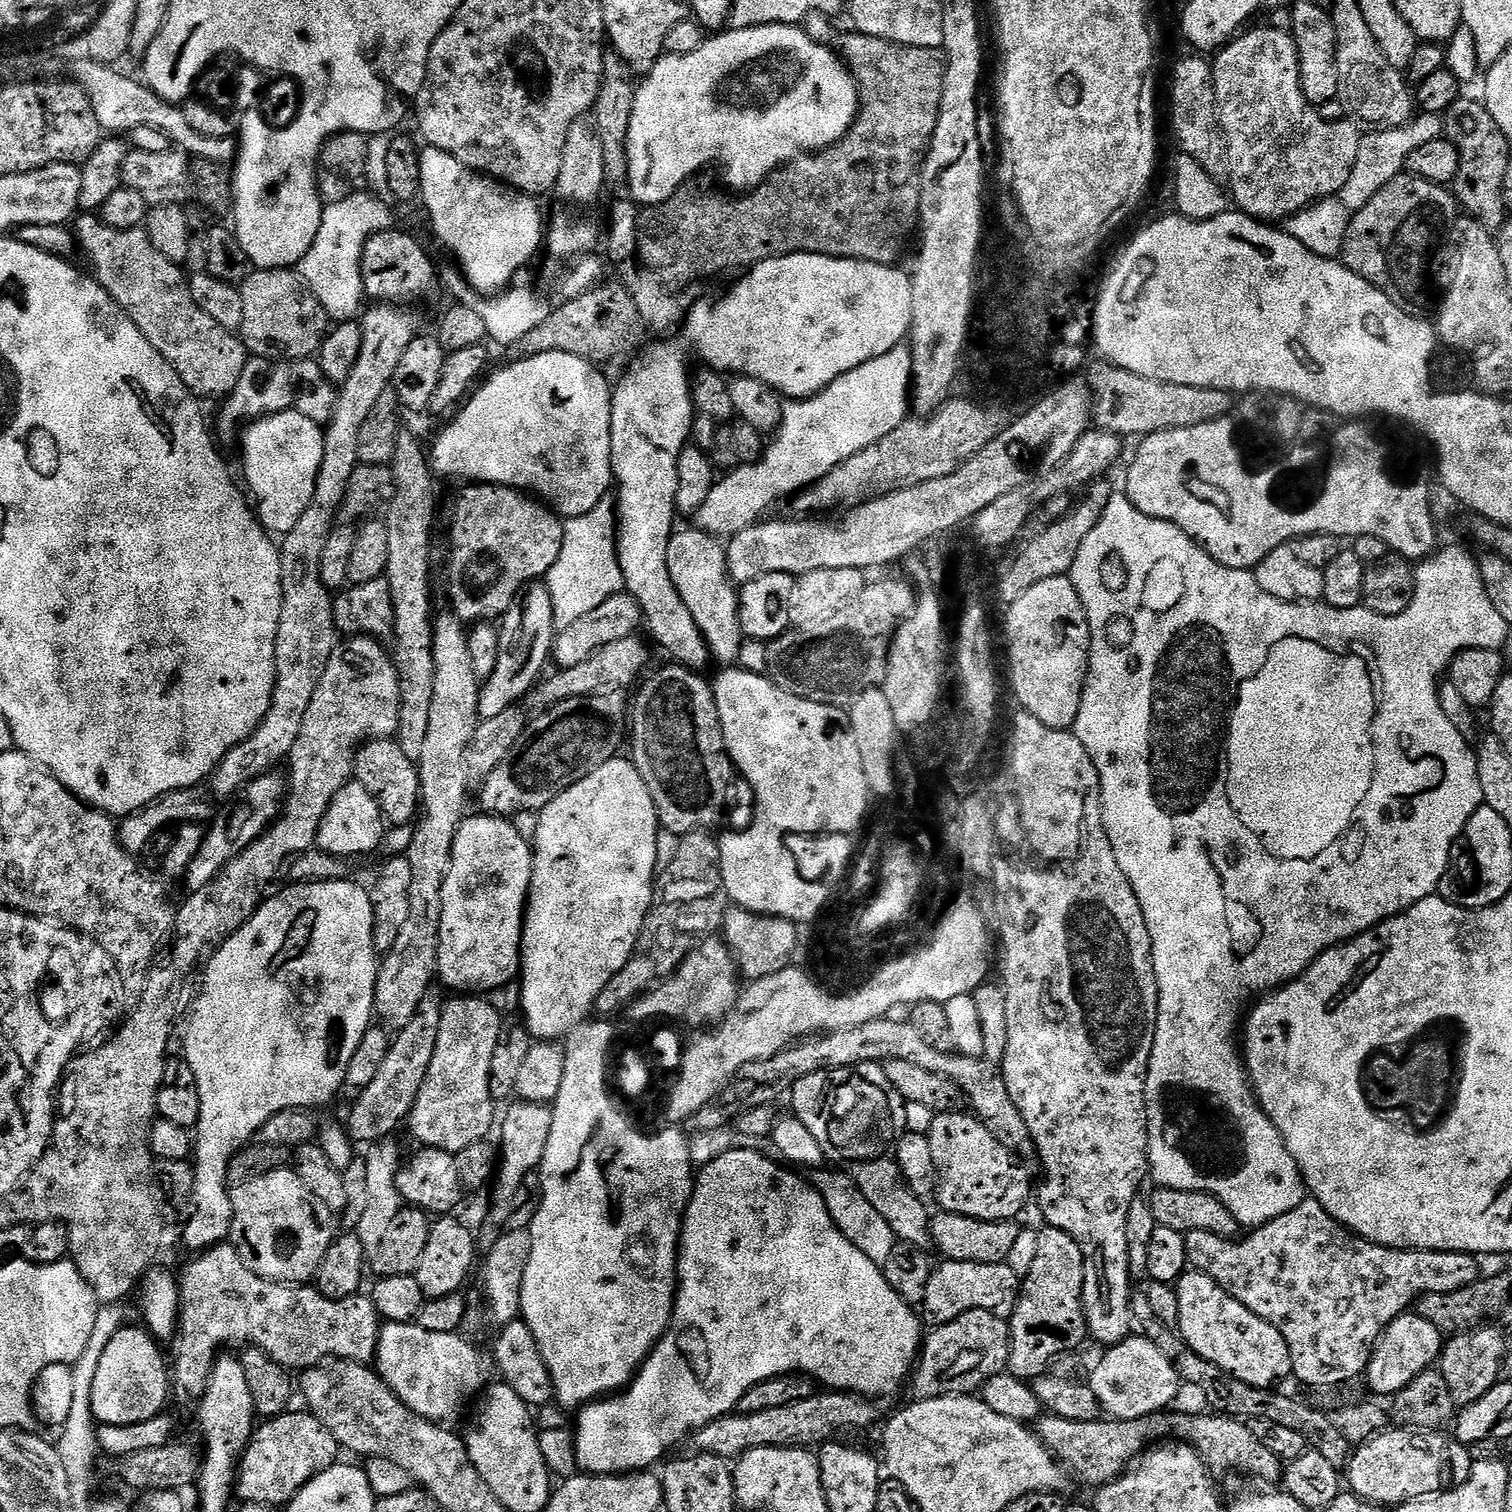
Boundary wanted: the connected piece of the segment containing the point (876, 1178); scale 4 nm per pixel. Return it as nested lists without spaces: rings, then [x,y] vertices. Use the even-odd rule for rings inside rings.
[[[824,1072],[809,1074],[807,1078],[802,1078],[802,1082],[792,1087],[790,1101],[792,1100],[793,1109],[791,1108],[791,1111],[796,1119],[802,1122],[802,1126],[806,1126],[806,1130],[810,1130],[810,1134],[814,1134],[814,1138],[818,1138],[818,1146],[822,1146],[825,1157],[852,1177],[856,1187],[866,1195],[870,1206],[873,1206],[874,1210],[889,1223],[899,1241],[916,1247],[929,1247],[931,1245],[930,1212],[926,1210],[927,1203],[921,1197],[914,1195],[904,1181],[904,1176],[895,1159],[897,1140],[888,1140],[888,1144],[880,1144],[880,1148],[876,1148],[880,1156],[868,1156],[868,1164],[864,1164],[864,1160],[860,1160],[860,1164],[852,1164],[852,1160],[843,1160],[840,1163],[840,1156],[836,1156],[840,1148],[832,1144],[832,1132],[828,1132],[826,1114],[814,1114],[814,1098],[816,1098],[816,1110],[822,1110],[822,1104],[818,1104],[820,1102],[818,1094],[822,1094],[822,1088],[824,1088]]]

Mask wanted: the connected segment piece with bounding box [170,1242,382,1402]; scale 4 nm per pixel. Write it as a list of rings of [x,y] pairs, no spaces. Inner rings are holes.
[[[231,1243],[201,1251],[181,1272],[180,1319],[176,1344],[176,1361],[171,1361],[170,1376],[174,1381],[174,1396],[180,1400],[199,1401],[210,1382],[210,1374],[222,1350],[236,1350],[241,1346],[261,1348],[282,1367],[289,1370],[303,1370],[323,1365],[325,1362],[349,1360],[355,1364],[371,1365],[376,1358],[376,1347],[380,1341],[382,1317],[376,1311],[371,1295],[357,1294],[350,1298],[331,1300],[314,1286],[277,1284],[267,1280],[242,1262]]]

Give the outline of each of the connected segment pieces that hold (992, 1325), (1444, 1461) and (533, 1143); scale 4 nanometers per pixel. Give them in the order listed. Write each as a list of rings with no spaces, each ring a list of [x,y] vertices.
[[[970,1310],[957,1320],[935,1325],[932,1333],[925,1335],[916,1362],[916,1367],[910,1377],[913,1401],[929,1400],[939,1396],[971,1396],[979,1393],[990,1378],[1001,1375],[1008,1367],[1010,1358],[1010,1338],[1012,1329],[1009,1321],[1002,1316],[990,1314],[990,1310]]]
[[[1432,1430],[1392,1431],[1373,1436],[1353,1451],[1346,1465],[1346,1484],[1354,1495],[1377,1506],[1395,1506],[1414,1498],[1434,1496],[1470,1478],[1474,1456],[1465,1445]]]
[[[512,1102],[502,1112],[502,1119],[498,1124],[500,1140],[498,1139],[498,1171],[494,1177],[492,1192],[492,1213],[488,1216],[488,1224],[492,1228],[503,1229],[512,1211],[516,1208],[516,1199],[528,1180],[528,1175],[539,1169],[542,1158],[548,1155],[546,1142],[554,1135],[554,1112],[547,1104],[525,1104]]]

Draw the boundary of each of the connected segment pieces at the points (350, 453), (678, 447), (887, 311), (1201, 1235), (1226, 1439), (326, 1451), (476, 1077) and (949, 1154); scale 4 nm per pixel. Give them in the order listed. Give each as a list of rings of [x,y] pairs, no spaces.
[[[381,303],[379,306],[372,306],[367,312],[368,309],[359,321],[362,351],[358,353],[358,362],[354,365],[350,378],[339,385],[336,407],[332,411],[332,419],[326,425],[324,454],[322,466],[318,470],[318,482],[314,486],[314,498],[310,506],[306,506],[306,514],[298,518],[298,526],[283,533],[282,543],[279,545],[282,606],[276,635],[276,689],[272,695],[270,710],[256,731],[250,734],[250,738],[230,749],[226,758],[222,758],[220,767],[203,784],[174,790],[143,808],[141,812],[134,812],[119,821],[120,845],[130,856],[139,857],[140,852],[147,850],[148,843],[163,828],[171,829],[182,824],[207,825],[251,780],[279,769],[276,767],[291,757],[294,742],[298,742],[302,718],[306,718],[310,698],[314,698],[314,690],[318,690],[318,682],[338,643],[336,619],[332,613],[334,596],[322,582],[322,549],[326,547],[333,528],[337,527],[342,498],[346,498],[350,478],[360,464],[358,434],[362,434],[362,426],[370,415],[370,410],[374,410],[374,402],[378,402],[378,398],[382,398],[382,394],[392,388],[394,370],[398,370],[398,362],[402,362],[406,346],[410,346],[412,339],[418,335],[416,316],[407,307]]]
[[[656,343],[660,344],[650,345],[644,353],[641,351],[635,357],[637,360],[633,362],[632,369],[621,378],[620,385],[615,385],[612,393],[612,474],[618,488],[620,484],[616,553],[625,589],[640,607],[643,627],[644,624],[648,627],[649,634],[672,655],[669,657],[673,661],[700,670],[710,660],[707,642],[695,624],[694,614],[690,614],[686,603],[679,597],[667,569],[668,547],[674,535],[672,523],[678,520],[678,458],[692,435],[692,382],[683,350],[676,344]]]
[[[803,252],[789,256],[771,256],[766,262],[747,269],[741,276],[744,277],[721,300],[700,300],[693,308],[689,307],[682,325],[685,342],[696,351],[698,359],[704,360],[700,362],[714,372],[758,378],[758,382],[766,382],[766,386],[770,386],[784,398],[807,398],[815,396],[823,388],[829,388],[836,379],[845,376],[850,370],[901,347],[909,339],[912,330],[912,303],[914,302],[912,277],[905,269],[903,272],[900,266],[875,264],[865,260],[836,260],[832,256]]]
[[[1305,1198],[1294,1210],[1290,1210],[1270,1222],[1253,1227],[1249,1232],[1252,1233],[1245,1240],[1210,1234],[1206,1230],[1187,1233],[1186,1254],[1188,1255],[1188,1263],[1195,1271],[1204,1272],[1215,1284],[1226,1289],[1235,1300],[1242,1302],[1242,1306],[1249,1308],[1255,1316],[1276,1327],[1278,1334],[1282,1334],[1282,1338],[1286,1338],[1286,1346],[1290,1350],[1292,1376],[1295,1379],[1300,1379],[1304,1384],[1309,1384],[1312,1388],[1332,1388],[1335,1384],[1344,1384],[1347,1380],[1354,1379],[1355,1376],[1363,1377],[1367,1373],[1368,1363],[1372,1357],[1372,1349],[1375,1348],[1376,1341],[1390,1326],[1390,1322],[1394,1322],[1394,1318],[1405,1315],[1421,1296],[1446,1294],[1454,1290],[1462,1290],[1476,1280],[1481,1279],[1482,1276],[1479,1264],[1481,1261],[1473,1253],[1417,1252],[1403,1248],[1383,1248],[1380,1244],[1375,1244],[1372,1240],[1365,1240],[1364,1237],[1356,1235],[1351,1228],[1345,1228],[1343,1224],[1338,1223],[1314,1198]]]
[[[1165,1410],[1163,1412],[1155,1412],[1146,1418],[1138,1418],[1137,1420],[1113,1420],[1111,1418],[1101,1418],[1094,1422],[1070,1422],[1061,1416],[1053,1416],[1051,1414],[1041,1415],[1038,1423],[1035,1425],[1034,1431],[1039,1436],[1040,1441],[1052,1451],[1052,1455],[1064,1465],[1065,1469],[1073,1477],[1077,1476],[1080,1480],[1085,1480],[1088,1484],[1096,1484],[1095,1486],[1103,1486],[1117,1480],[1119,1476],[1123,1476],[1128,1465],[1145,1451],[1153,1442],[1163,1441],[1173,1432],[1177,1441],[1183,1442],[1189,1448],[1193,1448],[1198,1455],[1202,1457],[1204,1463],[1208,1465],[1213,1473],[1219,1472],[1249,1472],[1252,1476],[1261,1476],[1264,1480],[1279,1481],[1282,1476],[1282,1462],[1274,1454],[1270,1454],[1270,1450],[1266,1450],[1266,1446],[1262,1446],[1262,1442],[1258,1442],[1258,1438],[1254,1438],[1254,1434],[1249,1430],[1247,1423],[1243,1419],[1225,1416],[1223,1414],[1208,1414],[1212,1416],[1183,1416],[1177,1410]]]
[[[289,1410],[283,1416],[265,1419],[253,1431],[238,1461],[235,1495],[246,1504],[269,1504],[277,1509],[287,1506],[313,1478],[337,1463],[340,1455],[342,1449],[334,1434],[307,1410]]]
[[[460,994],[452,999],[445,1003],[442,1010],[442,1026],[438,1030],[438,1046],[434,1054],[434,1062],[430,1062],[426,1082],[422,1082],[422,1090],[414,1102],[412,1114],[406,1124],[407,1127],[412,1127],[412,1136],[417,1140],[417,1145],[455,1154],[466,1150],[466,1146],[474,1146],[474,1142],[488,1140],[490,1136],[488,1131],[491,1128],[493,1131],[497,1123],[498,1104],[491,1096],[490,1074],[502,1018],[499,1010],[488,1001],[491,999],[481,998],[476,994]]]
[[[967,1111],[941,1112],[926,1134],[934,1150],[938,1187],[935,1199],[945,1212],[979,1220],[1016,1220],[1019,1212],[1034,1196],[1034,1180],[1028,1177],[1023,1163],[994,1138],[981,1120]]]

